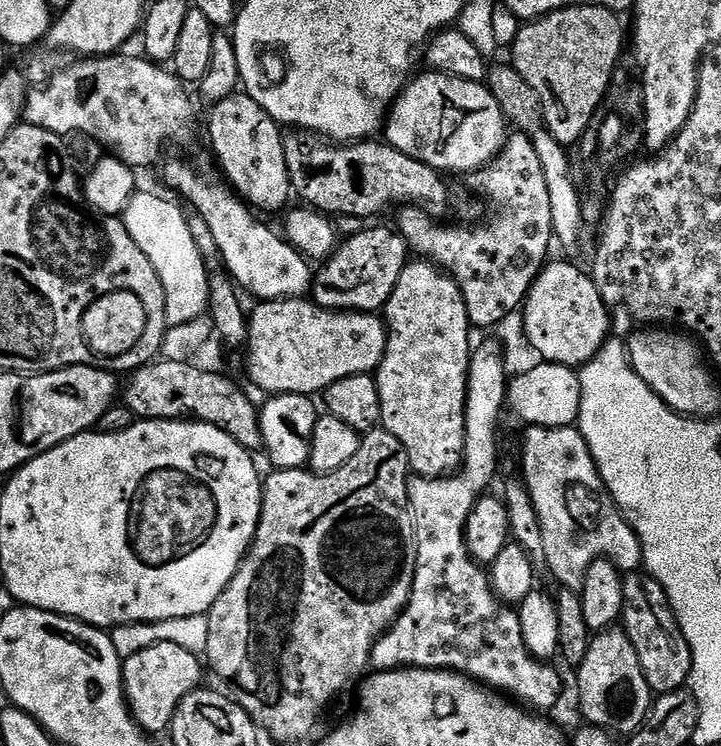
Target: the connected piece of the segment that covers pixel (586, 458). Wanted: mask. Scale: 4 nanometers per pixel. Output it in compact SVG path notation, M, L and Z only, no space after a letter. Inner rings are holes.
M529 427L527 431L524 436L524 453L520 456L520 464L524 467L522 481L532 496L534 510L540 519L542 536L545 538L548 572L556 575L560 588L568 588L571 592L580 594L588 567L601 559L600 548L604 548L604 544L628 544L628 540L624 540L624 536L628 536L624 527L629 523L608 492L579 427Z

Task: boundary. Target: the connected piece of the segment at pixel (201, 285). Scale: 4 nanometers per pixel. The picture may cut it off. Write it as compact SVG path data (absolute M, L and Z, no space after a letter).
M137 191L125 207L124 221L131 238L161 278L167 300L164 309L167 323L171 327L182 326L205 315L210 305L212 276L189 230L185 212L160 196Z

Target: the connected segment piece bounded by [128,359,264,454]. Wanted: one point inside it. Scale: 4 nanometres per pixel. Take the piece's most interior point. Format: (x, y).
(161, 391)

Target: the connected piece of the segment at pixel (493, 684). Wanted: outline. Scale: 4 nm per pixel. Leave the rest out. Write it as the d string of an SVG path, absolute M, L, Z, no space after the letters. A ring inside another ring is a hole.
M488 340L484 345L477 347L472 354L472 364L468 368L468 404L464 408L464 415L468 417L468 437L464 440L464 458L462 461L462 473L464 476L456 476L460 474L451 475L449 478L416 478L410 484L410 511L412 518L415 521L416 530L418 533L418 561L420 565L416 568L416 576L411 577L412 590L410 599L403 609L400 618L396 620L394 626L383 638L377 643L372 651L371 663L380 670L395 670L398 668L439 668L441 670L451 670L459 674L467 674L471 679L482 683L489 689L507 692L508 690L517 701L532 707L533 709L540 708L548 710L554 707L562 696L562 678L559 672L551 667L551 663L541 662L529 652L526 646L526 639L523 638L522 622L520 621L519 611L515 607L505 606L498 599L496 591L493 588L489 573L476 560L473 559L468 550L468 544L465 540L465 528L468 524L475 506L489 490L488 487L492 484L492 479L496 476L496 471L500 468L500 440L496 437L496 431L500 428L500 415L506 412L506 401L508 398L508 385L510 381L510 373L508 368L504 365L504 356L500 353L500 348L494 341Z

